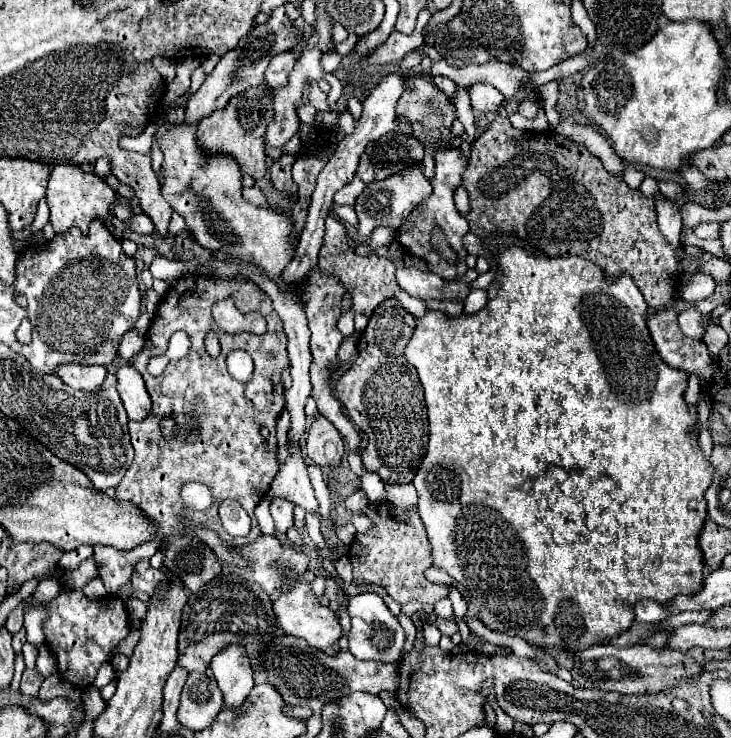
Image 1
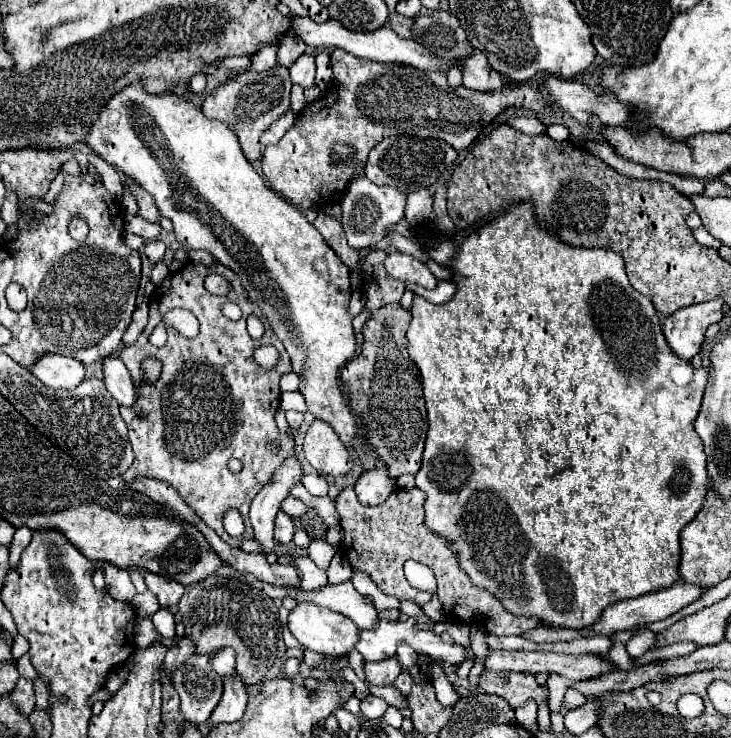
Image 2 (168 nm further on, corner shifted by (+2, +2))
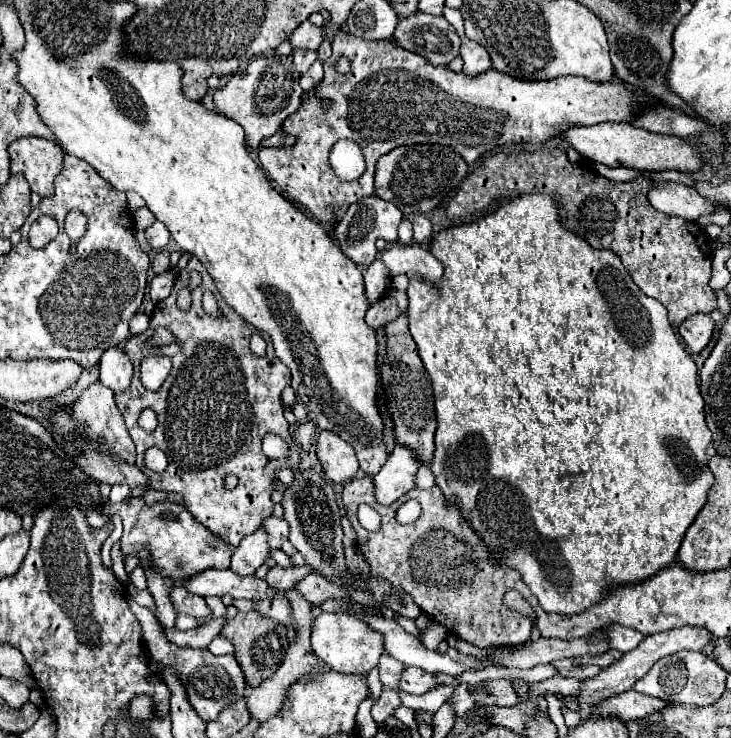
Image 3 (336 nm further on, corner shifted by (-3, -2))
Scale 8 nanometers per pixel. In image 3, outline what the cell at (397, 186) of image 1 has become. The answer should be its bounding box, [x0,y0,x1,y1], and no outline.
[336,196,402,266]

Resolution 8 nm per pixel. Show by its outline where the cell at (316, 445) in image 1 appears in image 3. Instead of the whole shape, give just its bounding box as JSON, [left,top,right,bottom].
[316,432,358,484]

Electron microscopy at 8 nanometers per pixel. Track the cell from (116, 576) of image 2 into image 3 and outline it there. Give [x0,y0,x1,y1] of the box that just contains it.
[126,594,246,722]

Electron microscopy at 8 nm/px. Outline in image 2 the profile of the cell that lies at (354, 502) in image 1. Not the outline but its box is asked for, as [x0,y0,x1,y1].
[355,464,395,506]

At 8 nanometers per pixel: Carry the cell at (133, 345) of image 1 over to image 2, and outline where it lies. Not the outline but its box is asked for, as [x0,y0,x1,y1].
[123,304,147,344]

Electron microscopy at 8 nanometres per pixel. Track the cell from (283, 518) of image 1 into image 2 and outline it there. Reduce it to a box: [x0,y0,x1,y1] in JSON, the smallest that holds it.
[275,512,295,544]

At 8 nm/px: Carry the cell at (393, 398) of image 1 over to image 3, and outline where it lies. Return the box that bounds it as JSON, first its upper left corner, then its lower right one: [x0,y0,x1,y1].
[380,316,436,464]

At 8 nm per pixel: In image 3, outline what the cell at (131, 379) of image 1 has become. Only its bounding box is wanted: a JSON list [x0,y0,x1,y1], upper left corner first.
[100,348,132,394]

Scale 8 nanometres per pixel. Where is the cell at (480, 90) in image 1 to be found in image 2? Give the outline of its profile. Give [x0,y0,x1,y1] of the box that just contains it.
[459,48,501,92]

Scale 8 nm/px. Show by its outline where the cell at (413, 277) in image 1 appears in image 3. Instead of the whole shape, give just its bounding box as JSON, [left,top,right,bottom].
[382,242,442,284]

